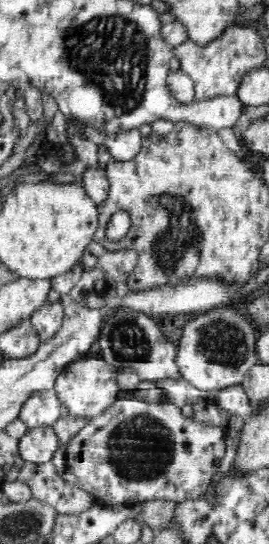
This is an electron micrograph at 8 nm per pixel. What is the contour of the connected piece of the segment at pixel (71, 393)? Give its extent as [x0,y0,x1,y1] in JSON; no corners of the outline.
[55,355,120,420]

